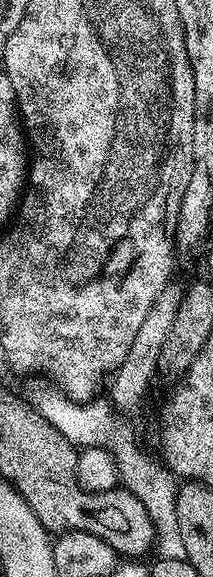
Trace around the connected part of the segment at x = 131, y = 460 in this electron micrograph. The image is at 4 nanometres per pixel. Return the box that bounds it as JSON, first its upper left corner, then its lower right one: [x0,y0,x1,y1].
[43,400,186,558]

